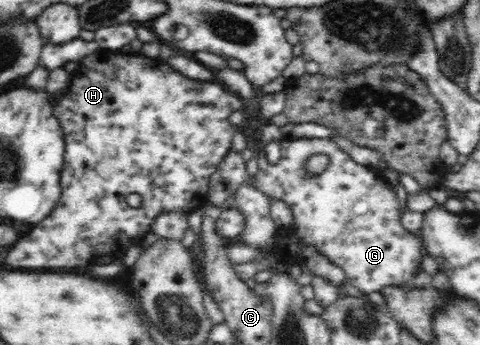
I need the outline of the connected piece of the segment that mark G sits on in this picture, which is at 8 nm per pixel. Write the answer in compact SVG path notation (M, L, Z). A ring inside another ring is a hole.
M284 137L281 139L280 143L280 154L281 159L279 159L278 163L275 165L269 164L265 157L265 153L263 151L257 153L257 159L260 171L251 179L253 183L255 183L255 188L261 190L261 192L267 194L269 198L273 200L281 200L284 201L287 206L290 207L290 210L293 214L293 225L288 228L280 228L275 237L274 243L271 245L272 253L274 256L280 260L280 262L286 266L291 266L296 263L301 263L303 260L301 249L303 247L307 247L307 245L312 245L319 253L322 253L333 265L337 265L340 267L346 275L346 281L353 285L353 287L357 287L359 292L362 292L364 295L370 293L380 293L382 289L385 287L403 287L403 285L410 285L410 281L417 274L419 266L421 265L421 261L423 259L424 245L422 244L422 239L420 234L416 234L413 232L409 232L403 228L403 225L400 221L400 213L399 213L399 201L397 195L393 189L393 187L387 182L379 179L373 171L370 171L369 167L365 167L363 165L359 165L359 163L353 161L351 157L345 151L341 150L339 145L335 144L329 138L289 138ZM315 153L322 153L327 156L328 165L325 167L323 173L312 175L308 173L306 169L307 161L315 155Z

